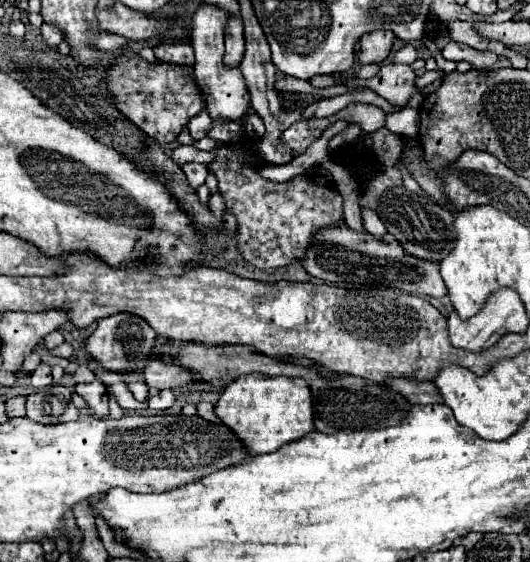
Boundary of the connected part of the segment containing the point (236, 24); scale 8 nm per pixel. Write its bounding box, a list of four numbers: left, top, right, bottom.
[224,16,244,68]

